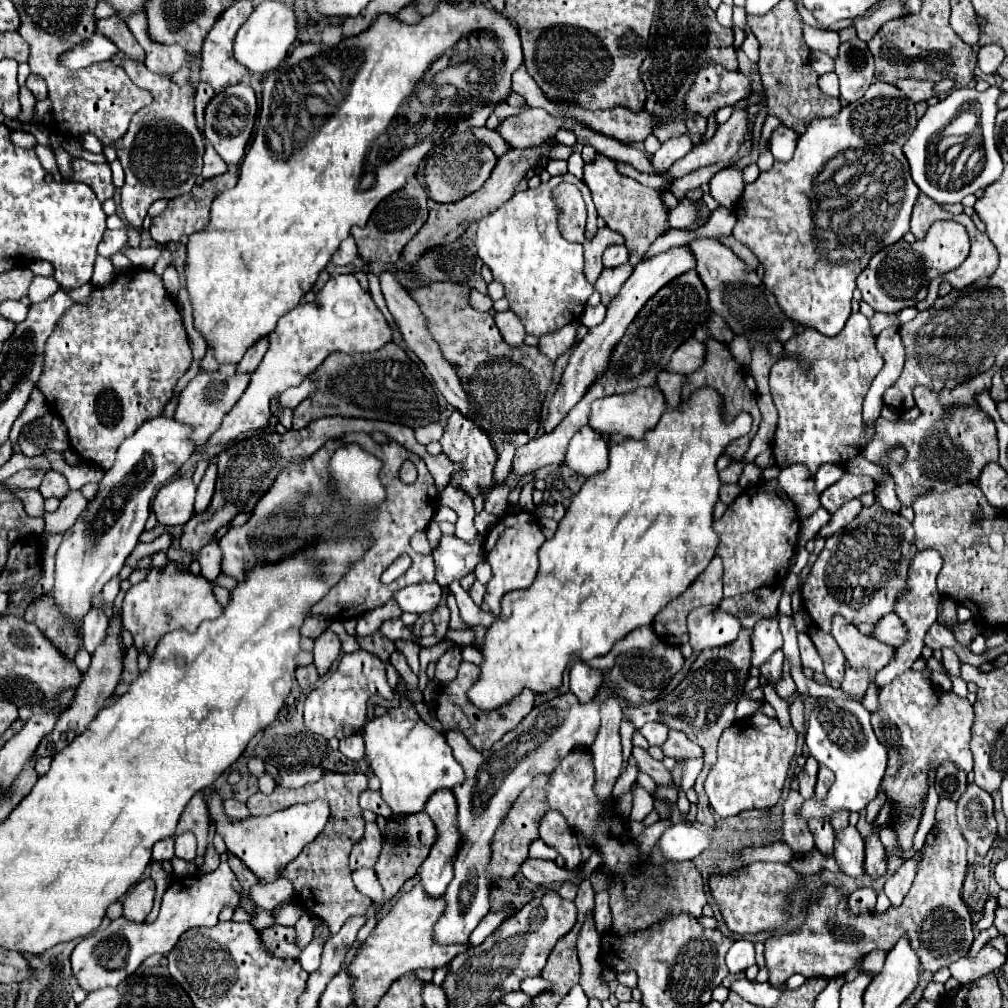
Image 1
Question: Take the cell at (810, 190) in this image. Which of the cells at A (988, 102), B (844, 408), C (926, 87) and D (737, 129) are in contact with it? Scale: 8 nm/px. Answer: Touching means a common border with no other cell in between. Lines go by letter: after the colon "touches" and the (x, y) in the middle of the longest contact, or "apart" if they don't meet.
A: touches (907, 161)
B: touches (829, 335)
C: touches (904, 93)
D: apart

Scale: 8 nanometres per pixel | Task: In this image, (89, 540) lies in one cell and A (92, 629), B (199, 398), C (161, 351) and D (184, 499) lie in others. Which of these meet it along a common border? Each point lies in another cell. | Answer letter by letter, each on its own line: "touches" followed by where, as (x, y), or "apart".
A: touches (86, 613)
B: touches (189, 433)
C: touches (115, 456)
D: touches (160, 488)

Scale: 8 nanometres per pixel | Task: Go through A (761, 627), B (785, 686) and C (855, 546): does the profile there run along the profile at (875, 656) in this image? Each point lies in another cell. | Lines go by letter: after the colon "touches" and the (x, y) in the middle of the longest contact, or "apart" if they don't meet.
A: apart
B: apart
C: touches (849, 622)

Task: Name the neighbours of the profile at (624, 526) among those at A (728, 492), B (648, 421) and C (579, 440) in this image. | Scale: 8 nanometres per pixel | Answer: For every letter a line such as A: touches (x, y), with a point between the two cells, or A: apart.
A: touches (718, 492)
B: touches (646, 431)
C: touches (606, 468)

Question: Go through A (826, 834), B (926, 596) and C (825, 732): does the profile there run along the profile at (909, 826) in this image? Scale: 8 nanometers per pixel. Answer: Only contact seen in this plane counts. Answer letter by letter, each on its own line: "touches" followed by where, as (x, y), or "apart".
A: apart
B: touches (893, 679)
C: touches (884, 747)

